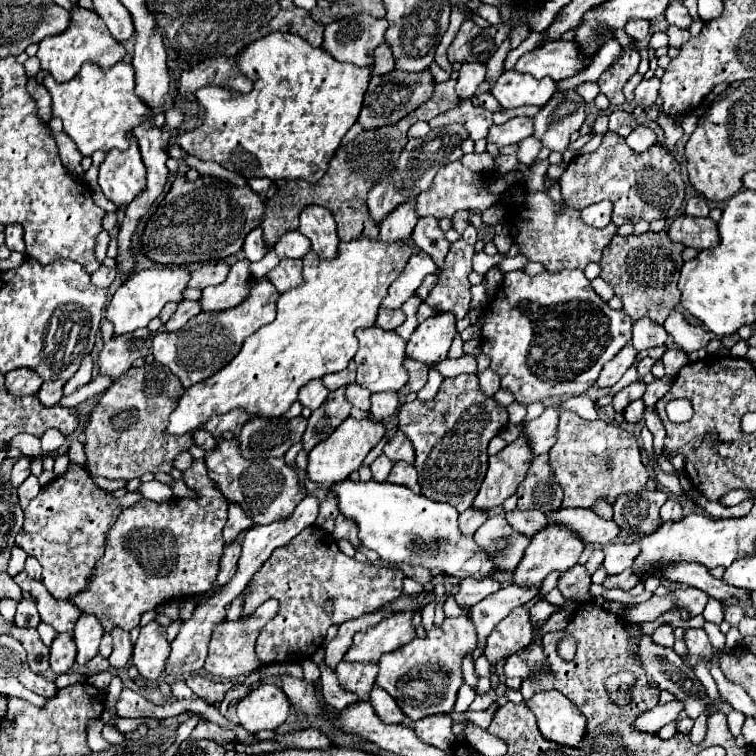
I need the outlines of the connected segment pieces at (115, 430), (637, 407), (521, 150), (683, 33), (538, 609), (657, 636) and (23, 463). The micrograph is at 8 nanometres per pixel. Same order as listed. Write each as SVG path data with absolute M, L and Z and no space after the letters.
M149 363L149 365L143 365L143 367L133 367L127 373L123 373L105 391L99 405L93 409L91 421L85 429L85 435L87 435L85 455L89 459L87 471L91 475L97 475L97 477L125 479L125 481L141 477L147 471L149 473L157 473L157 471L169 473L173 469L175 455L179 455L181 451L185 451L193 445L193 431L189 431L187 435L167 435L165 433L165 429L169 425L169 415L177 407L183 393L185 393L185 389L179 385L177 377L173 377L173 373L169 373L169 369L165 369L165 365Z
M641 399L633 401L633 403L629 405L629 409L625 409L625 421L627 421L627 423L639 423L639 421L643 419L643 411L645 411L643 401L641 401Z
M527 137L523 143L517 143L517 159L521 165L531 167L541 151L543 143L537 137Z
M673 25L673 27L667 29L667 37L669 37L669 45L679 49L689 39L689 31L687 29L679 29L679 27Z
M547 601L536 602L529 610L531 625L533 629L543 625L545 621L556 611L556 606L550 604Z
M661 625L661 627L653 633L651 639L653 639L657 645L661 645L661 647L673 647L673 641L675 641L673 629L671 629L669 625Z
M21 457L21 459L17 459L17 463L15 463L15 467L13 467L13 473L11 473L13 487L19 487L19 485L31 475L31 471L29 471L31 461L33 461L31 457Z

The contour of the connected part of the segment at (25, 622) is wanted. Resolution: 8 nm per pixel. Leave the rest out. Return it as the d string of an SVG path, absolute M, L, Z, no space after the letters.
M23 599L19 605L17 605L17 613L15 613L15 625L17 627L37 627L39 625L39 613L37 613L37 607L35 607L35 601L33 599Z

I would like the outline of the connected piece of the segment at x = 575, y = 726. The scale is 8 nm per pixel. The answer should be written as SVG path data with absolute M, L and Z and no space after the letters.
M557 691L537 693L527 701L527 707L535 713L545 739L567 747L581 745L587 719L567 697Z

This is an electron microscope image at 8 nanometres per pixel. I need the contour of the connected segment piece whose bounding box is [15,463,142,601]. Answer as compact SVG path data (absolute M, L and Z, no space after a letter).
M71 463L67 475L57 477L41 489L41 493L25 507L25 521L15 537L15 547L39 559L43 567L41 583L55 599L69 601L89 583L95 561L105 547L105 533L117 521L119 513L142 499L138 492L127 493L121 499L99 489L89 473Z

